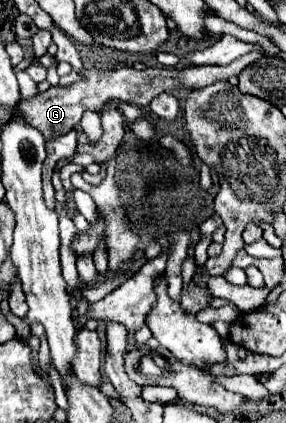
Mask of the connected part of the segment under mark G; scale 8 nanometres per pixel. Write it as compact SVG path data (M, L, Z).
M249 53L243 55L239 59L235 59L229 65L223 67L191 67L185 69L183 73L171 71L171 69L145 69L145 71L137 71L133 67L119 67L119 69L101 69L97 71L95 67L85 69L87 79L79 79L77 83L73 83L71 87L51 87L45 93L39 93L37 97L31 99L21 99L17 105L17 113L27 121L27 125L39 129L43 133L43 137L47 141L57 139L61 135L67 135L69 131L73 131L83 115L85 109L97 111L105 101L109 99L119 99L123 103L129 105L137 105L137 107L147 107L151 103L151 99L155 99L159 93L163 91L171 91L175 87L207 87L215 81L227 81L231 75L239 75L243 71L243 67L251 65L253 61L259 59L259 53Z

